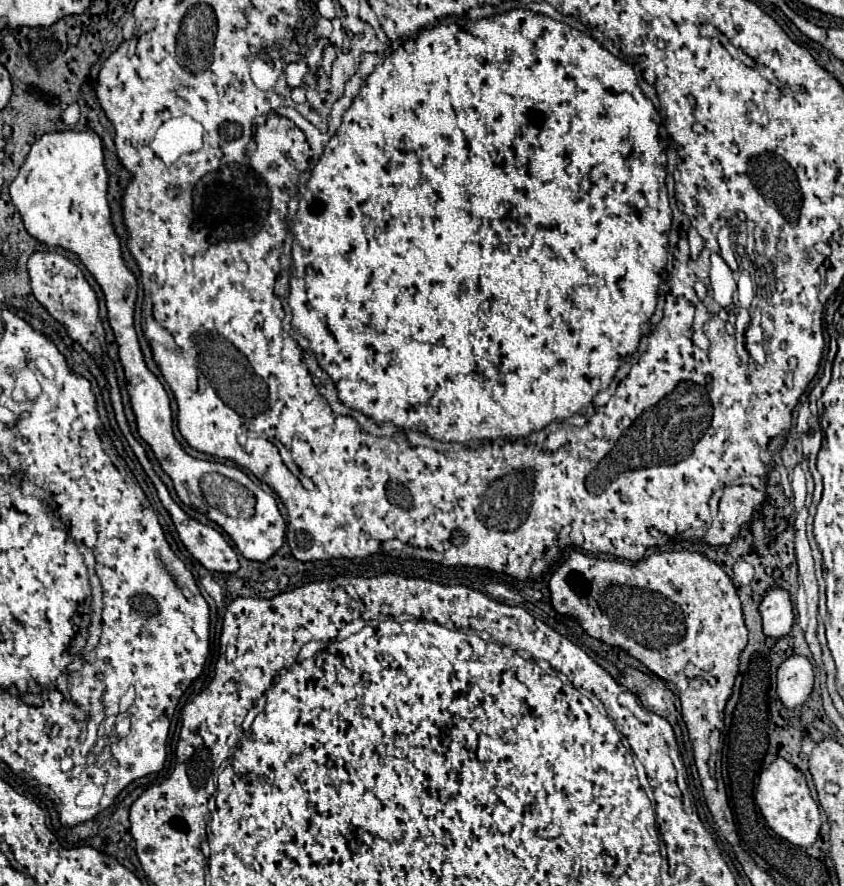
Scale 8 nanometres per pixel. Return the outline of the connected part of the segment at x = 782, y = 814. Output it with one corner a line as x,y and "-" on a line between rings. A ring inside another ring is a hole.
777,758
769,768
761,772
755,802
765,818
765,822
785,840
789,840
795,846
811,846
821,828
821,816
815,800
809,794
805,776
801,770
797,770
793,764
789,764
783,758

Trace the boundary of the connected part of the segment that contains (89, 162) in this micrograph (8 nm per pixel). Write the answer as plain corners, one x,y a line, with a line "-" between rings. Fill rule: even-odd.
73,130
41,136
31,146
27,160
21,166
17,178
11,182
9,190
11,200
23,218
25,230
45,246
59,246
77,254
77,258
85,264
95,282
101,286
105,294
109,324
119,346
119,360
123,364
127,392
139,436
151,446
163,472
173,480
179,500
185,506
199,506
199,512
203,512
211,522
219,524
231,536
245,558
257,562
269,560
285,540
285,520
277,510
275,498
267,494
259,484
249,480
249,476
239,468
219,462
197,460
183,452
181,444
173,436
169,396
163,384
149,372
143,362
143,354
133,328
137,280
121,258
119,238
115,236
111,226
111,212
107,204
107,170
103,164
101,138
95,132

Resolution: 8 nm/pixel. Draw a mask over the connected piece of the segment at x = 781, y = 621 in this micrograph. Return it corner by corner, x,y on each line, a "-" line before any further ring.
771,586
759,604
763,634
769,638
783,638
795,624
791,594
781,586

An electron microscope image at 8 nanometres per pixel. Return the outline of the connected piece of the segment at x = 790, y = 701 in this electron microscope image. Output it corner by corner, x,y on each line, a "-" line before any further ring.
791,656
777,670
777,695
789,708
803,704
809,698
813,684
813,668
805,656

